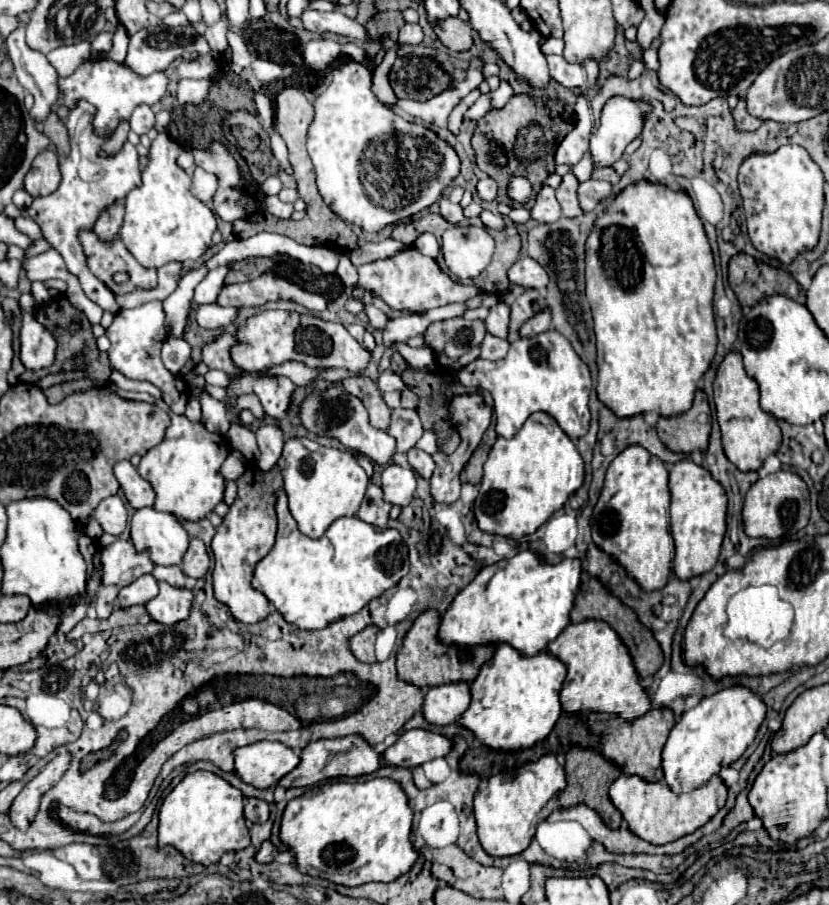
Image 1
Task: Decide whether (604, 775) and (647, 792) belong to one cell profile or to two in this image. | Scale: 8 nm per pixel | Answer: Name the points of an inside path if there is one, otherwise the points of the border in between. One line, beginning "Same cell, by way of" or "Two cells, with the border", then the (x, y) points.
Two cells, with the border (622, 774), (611, 785), (608, 794), (611, 803), (615, 806), (615, 809), (621, 812), (623, 821)

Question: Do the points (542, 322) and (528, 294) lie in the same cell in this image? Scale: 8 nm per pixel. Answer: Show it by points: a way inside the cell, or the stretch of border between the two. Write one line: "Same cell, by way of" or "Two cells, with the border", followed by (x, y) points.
Two cells, with the border (519, 332), (521, 330), (521, 327), (527, 321), (529, 321), (529, 319), (535, 317), (536, 314), (542, 313), (544, 310), (548, 310)

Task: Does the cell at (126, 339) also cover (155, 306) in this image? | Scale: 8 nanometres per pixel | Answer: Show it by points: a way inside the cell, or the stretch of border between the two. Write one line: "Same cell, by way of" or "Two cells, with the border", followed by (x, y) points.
Same cell, by way of (143, 323)

